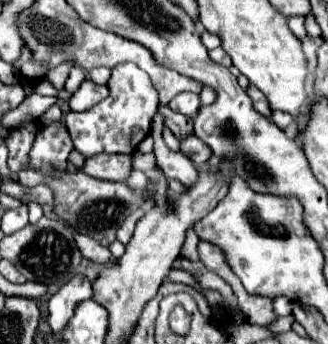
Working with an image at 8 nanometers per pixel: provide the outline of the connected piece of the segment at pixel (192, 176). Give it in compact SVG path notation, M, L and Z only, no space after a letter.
M156 111L152 119L150 135L154 139L154 155L160 169L166 173L168 179L176 179L184 185L194 185L194 181L198 181L198 171L194 163L182 151L178 153L170 151L162 139L162 131L164 131L164 117L160 115L160 111Z

